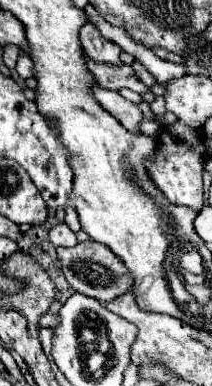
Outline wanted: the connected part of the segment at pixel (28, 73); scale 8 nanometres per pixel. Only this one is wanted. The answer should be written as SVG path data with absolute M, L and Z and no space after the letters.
M21 53L18 57L17 64L16 64L16 71L23 79L28 79L33 77L33 67L34 64L31 60L31 58L24 53Z

